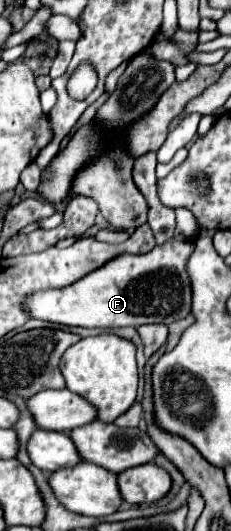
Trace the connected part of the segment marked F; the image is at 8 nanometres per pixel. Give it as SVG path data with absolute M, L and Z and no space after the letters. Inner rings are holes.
M169 238L147 254L119 254L67 288L29 296L27 310L31 318L85 328L171 324L191 314L193 292L187 262L193 250L193 242Z

